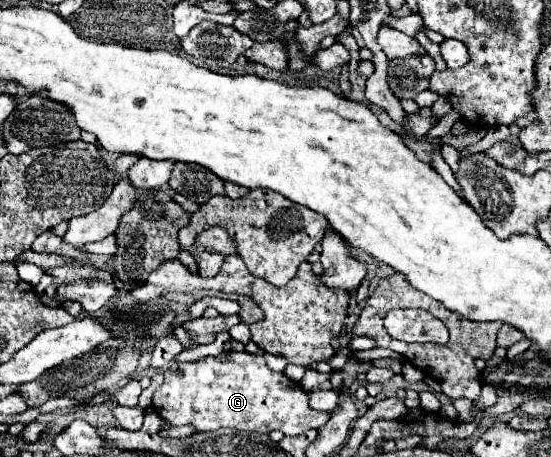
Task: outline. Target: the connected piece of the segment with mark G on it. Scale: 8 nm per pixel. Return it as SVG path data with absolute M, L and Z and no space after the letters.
M229 351L193 363L177 363L163 377L163 385L153 395L153 409L173 427L193 425L195 433L231 427L257 433L279 429L289 437L297 437L307 429L319 429L329 419L329 413L325 415L309 407L307 393L299 383L287 379L285 373L271 371L261 355L247 351Z

